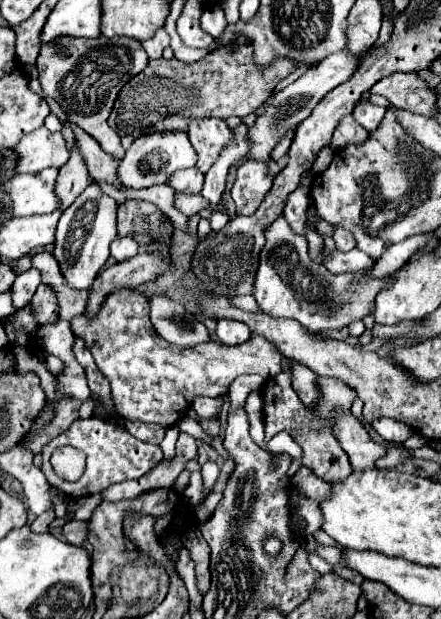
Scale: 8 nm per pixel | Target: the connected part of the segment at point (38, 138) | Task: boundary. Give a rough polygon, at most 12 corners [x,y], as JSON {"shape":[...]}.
{"shape":[[38,127],[16,145],[18,173],[62,167],[64,135]]}

